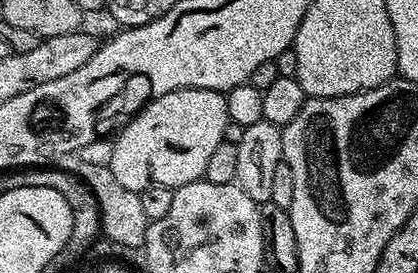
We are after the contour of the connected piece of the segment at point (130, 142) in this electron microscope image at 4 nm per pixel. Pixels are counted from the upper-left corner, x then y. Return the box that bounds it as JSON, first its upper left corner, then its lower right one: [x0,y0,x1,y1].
[109,88,229,193]

